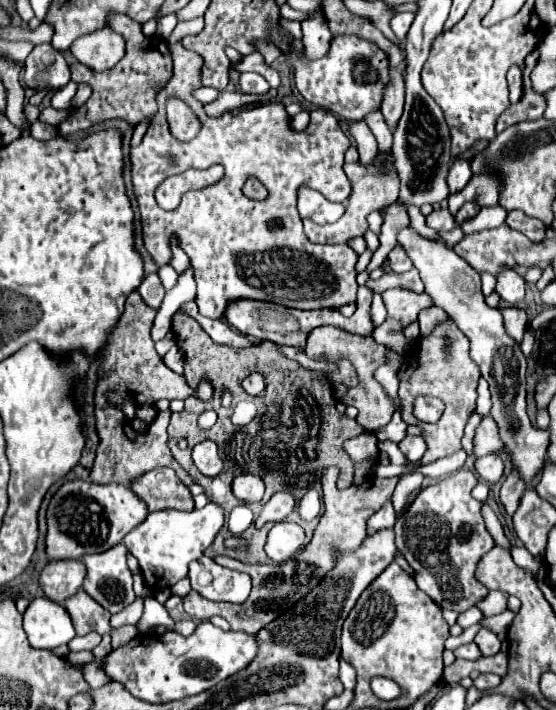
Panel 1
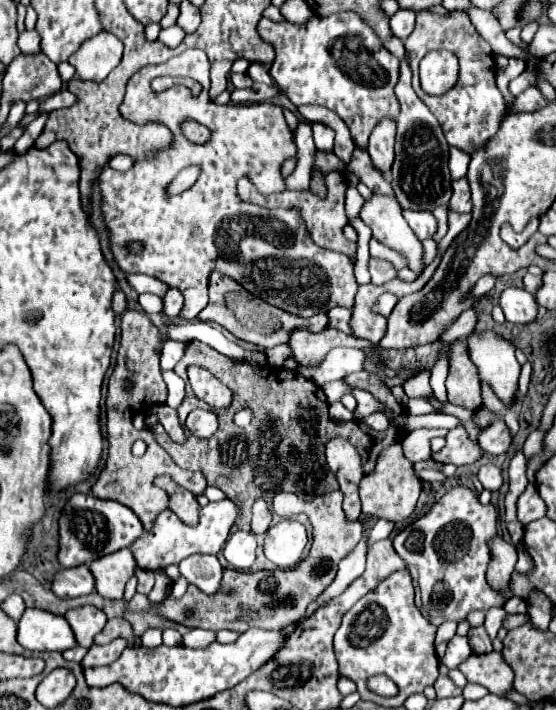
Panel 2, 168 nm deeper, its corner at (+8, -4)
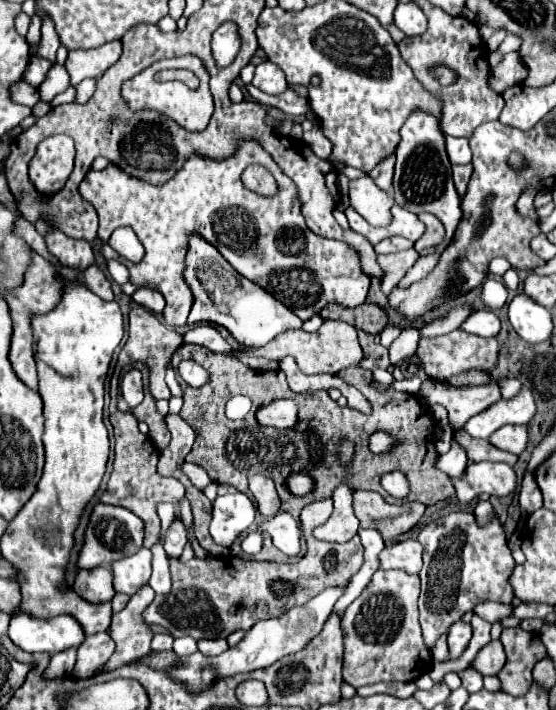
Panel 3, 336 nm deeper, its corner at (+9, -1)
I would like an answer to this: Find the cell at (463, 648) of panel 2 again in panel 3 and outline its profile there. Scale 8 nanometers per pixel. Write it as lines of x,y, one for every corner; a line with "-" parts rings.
457,621
447,631
447,643
449,643
449,657
447,661
455,661
461,657
461,653
467,649
471,639
471,625

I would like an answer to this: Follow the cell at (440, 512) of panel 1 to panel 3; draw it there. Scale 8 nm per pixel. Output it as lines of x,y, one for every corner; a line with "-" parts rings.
453,511
439,521
425,525
417,541
423,545
419,613
423,639
429,649
455,621
463,617
463,613
471,611
477,603
497,601
511,605
515,595
509,575
515,561
497,515
493,515
487,525
479,525
475,513

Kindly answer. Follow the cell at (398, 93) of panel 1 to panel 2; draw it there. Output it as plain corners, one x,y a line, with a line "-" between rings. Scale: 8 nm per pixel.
384,118
376,126
368,142
368,154
370,154
372,166
380,170
382,176
390,174
390,168
394,162
394,140
396,140
396,122
390,118

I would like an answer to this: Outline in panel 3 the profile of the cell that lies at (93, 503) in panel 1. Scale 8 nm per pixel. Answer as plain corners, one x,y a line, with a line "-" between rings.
95,503
89,523
85,527
85,541
77,557
77,567
93,569
99,565
109,565
111,561
133,555
135,551
141,549
141,545
143,545
143,521
139,517
135,517
131,511
123,507

